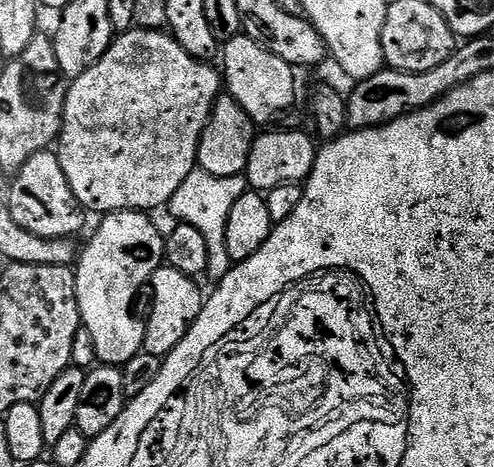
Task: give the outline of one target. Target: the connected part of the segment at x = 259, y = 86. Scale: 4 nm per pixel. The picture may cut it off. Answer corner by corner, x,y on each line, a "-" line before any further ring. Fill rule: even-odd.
241,35
223,42
222,45
222,85
227,96
233,97
250,115
258,127
268,127
275,117
280,117
296,101
297,70
278,55
266,51
253,37

